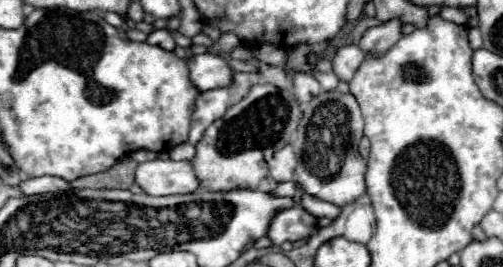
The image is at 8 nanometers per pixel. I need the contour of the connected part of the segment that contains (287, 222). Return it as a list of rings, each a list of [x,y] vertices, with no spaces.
[[[295,205],[295,207],[285,209],[273,217],[267,237],[275,245],[281,245],[283,241],[291,241],[291,243],[303,241],[303,239],[309,239],[311,235],[315,235],[317,221],[319,219],[315,215],[311,215],[303,207]]]

